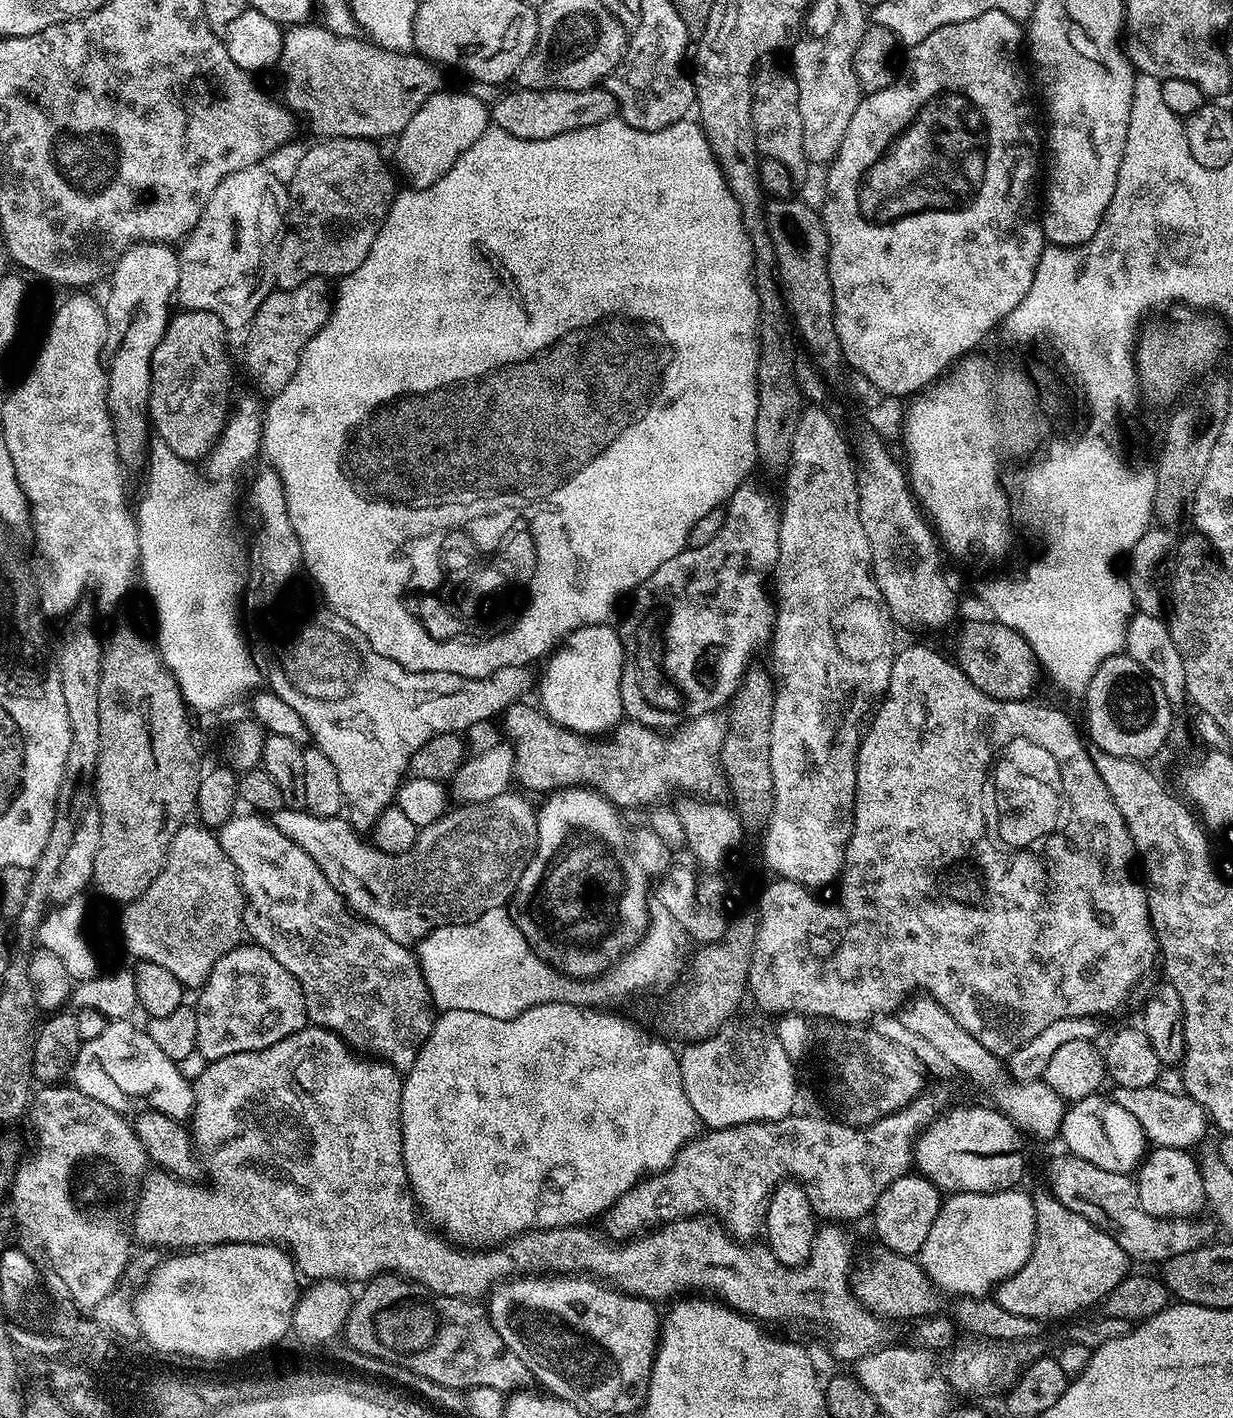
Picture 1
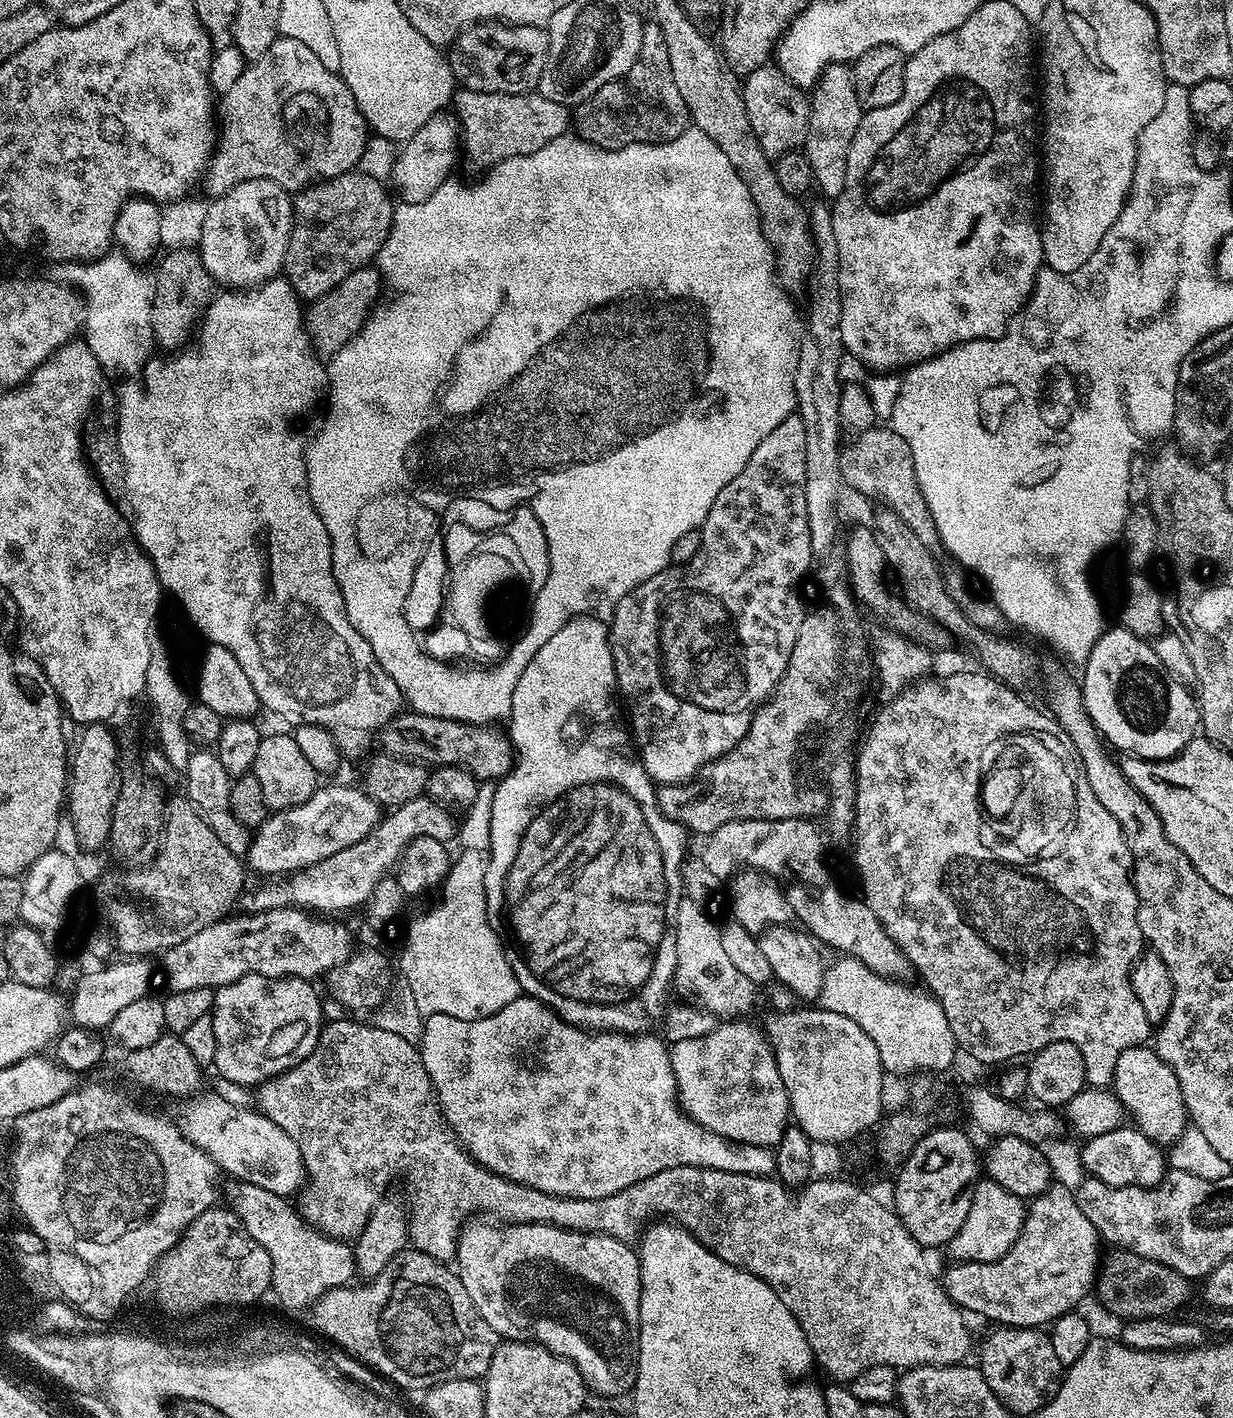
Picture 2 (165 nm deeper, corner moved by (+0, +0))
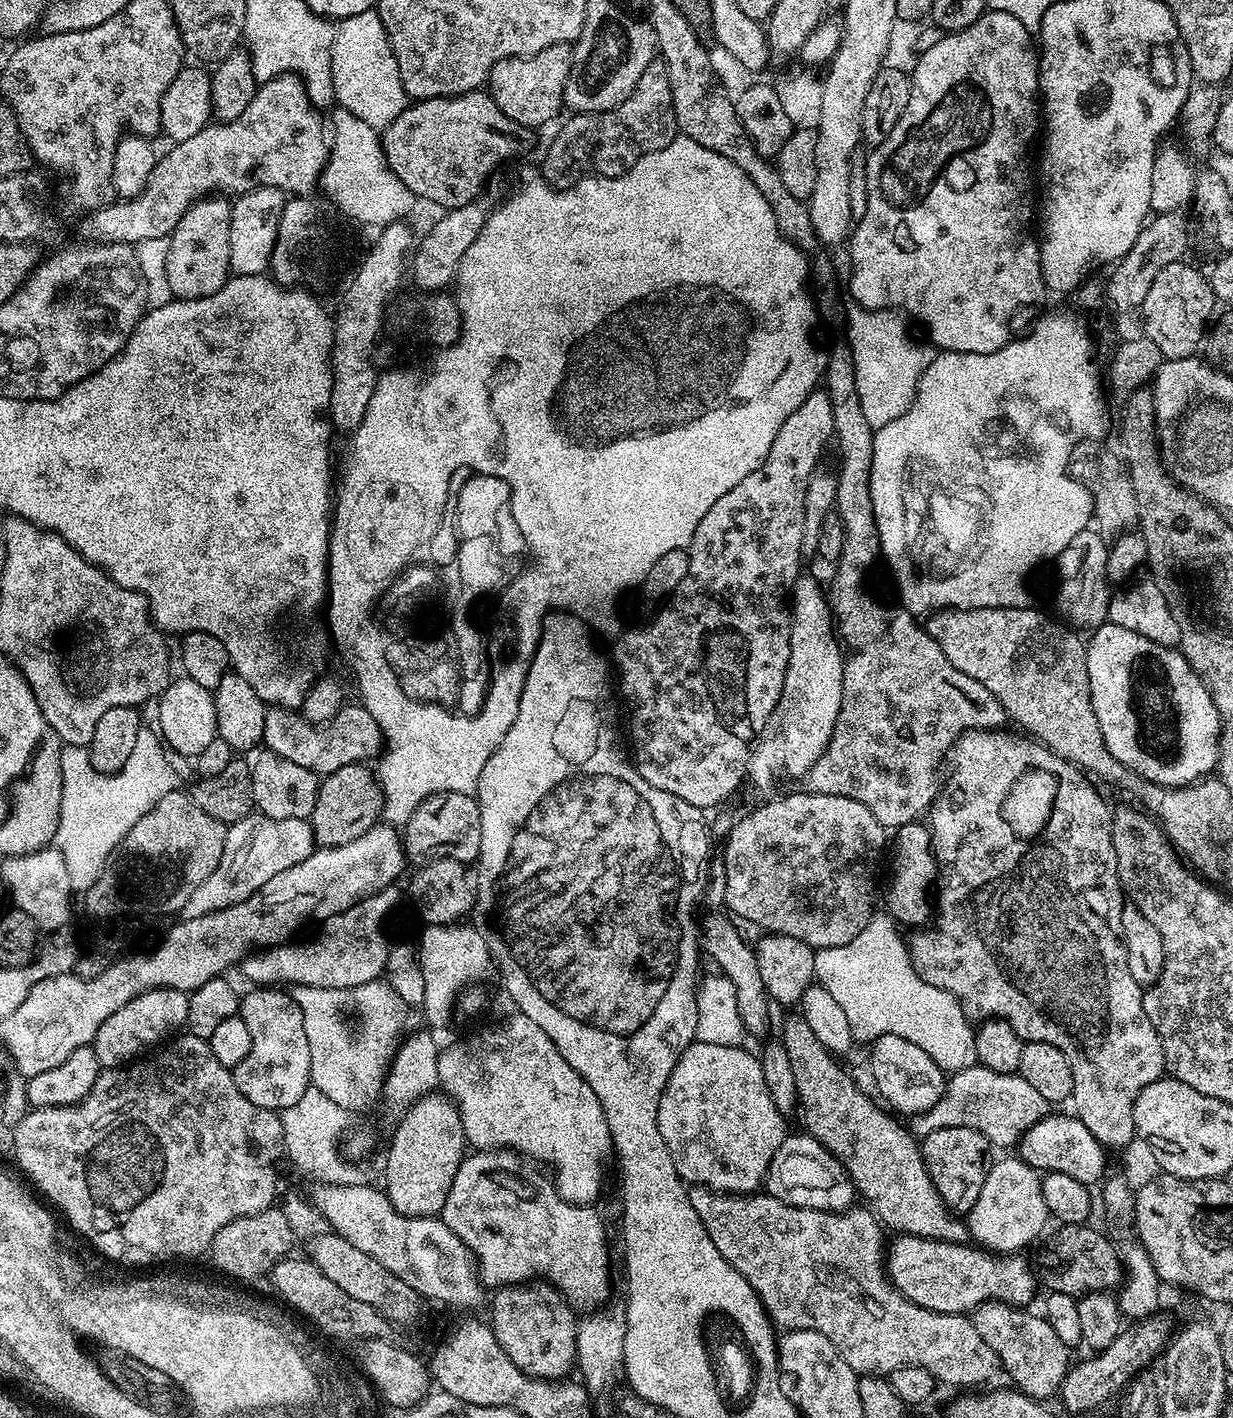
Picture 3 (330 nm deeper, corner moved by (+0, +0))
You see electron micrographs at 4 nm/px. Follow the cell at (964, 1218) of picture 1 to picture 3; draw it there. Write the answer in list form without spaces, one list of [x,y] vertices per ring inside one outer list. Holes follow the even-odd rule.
[[[1013,1158],[1013,1160],[1000,1160],[989,1167],[986,1174],[986,1182],[982,1182],[982,1194],[978,1194],[978,1202],[966,1214],[968,1235],[981,1249],[992,1254],[1016,1254],[1039,1234],[1044,1228],[1044,1223],[1049,1223],[1048,1207],[1042,1198],[1042,1176],[1037,1169],[1027,1164],[1025,1160]]]

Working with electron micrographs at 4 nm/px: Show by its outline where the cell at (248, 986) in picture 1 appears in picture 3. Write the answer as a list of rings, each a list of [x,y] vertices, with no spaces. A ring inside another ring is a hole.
[[[260,986],[256,992],[244,992],[238,1015],[244,1020],[250,1032],[249,1053],[234,1067],[234,1075],[238,1090],[254,1102],[254,1106],[259,1108],[270,1108],[273,1110],[283,1110],[294,1106],[302,1094],[312,1082],[310,1074],[310,1042],[306,1042],[306,1026],[302,1022],[302,1010],[294,1002],[294,998],[287,991],[275,990],[268,986]]]

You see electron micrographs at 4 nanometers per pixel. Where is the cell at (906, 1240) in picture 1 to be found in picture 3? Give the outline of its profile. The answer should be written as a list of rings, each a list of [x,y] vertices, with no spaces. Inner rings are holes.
[[[943,1128],[923,1137],[920,1153],[924,1155],[924,1164],[928,1168],[930,1178],[949,1212],[967,1214],[974,1206],[974,1202],[978,1202],[978,1194],[982,1194],[982,1182],[986,1182],[986,1174],[990,1167],[988,1151],[990,1151],[988,1139],[973,1128]]]

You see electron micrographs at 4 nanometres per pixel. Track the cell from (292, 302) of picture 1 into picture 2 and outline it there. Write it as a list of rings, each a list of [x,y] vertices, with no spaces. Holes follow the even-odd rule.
[[[375,267],[359,268],[354,270],[334,290],[322,294],[314,301],[311,301],[306,308],[306,323],[308,325],[308,338],[317,356],[330,358],[346,342],[350,342],[360,333],[361,326],[368,320],[373,308],[376,307],[382,296],[382,281],[380,273]]]

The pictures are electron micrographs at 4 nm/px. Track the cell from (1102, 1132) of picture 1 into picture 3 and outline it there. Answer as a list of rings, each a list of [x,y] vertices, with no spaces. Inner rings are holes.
[[[880,1035],[871,1048],[872,1074],[876,1086],[893,1111],[899,1115],[920,1115],[941,1100],[947,1088],[947,1075],[920,1046],[897,1035]]]

